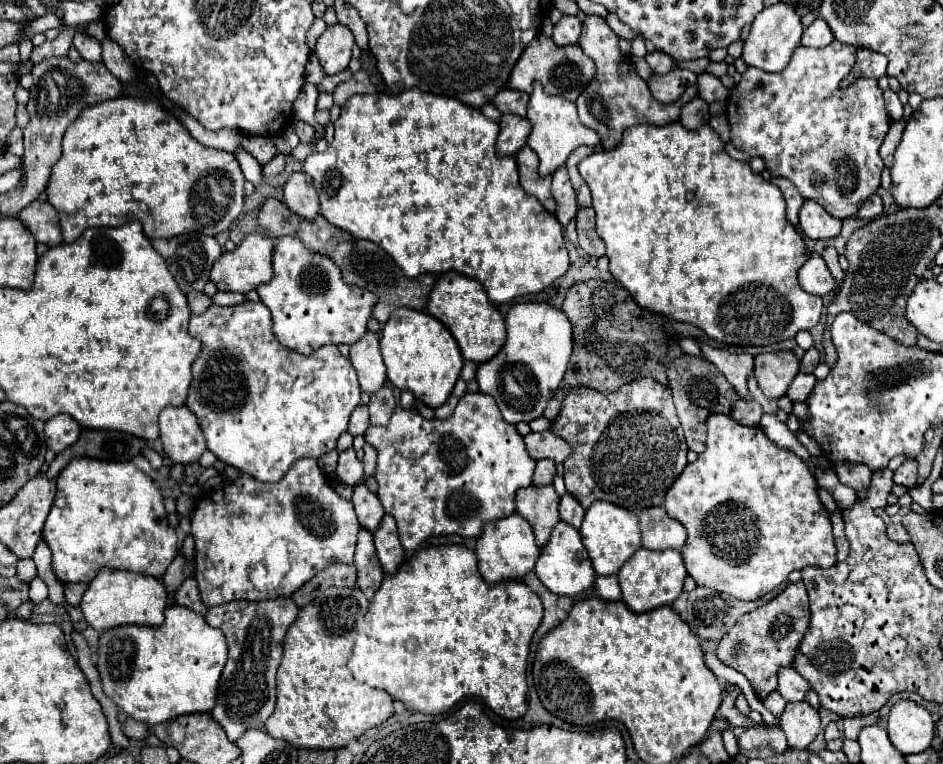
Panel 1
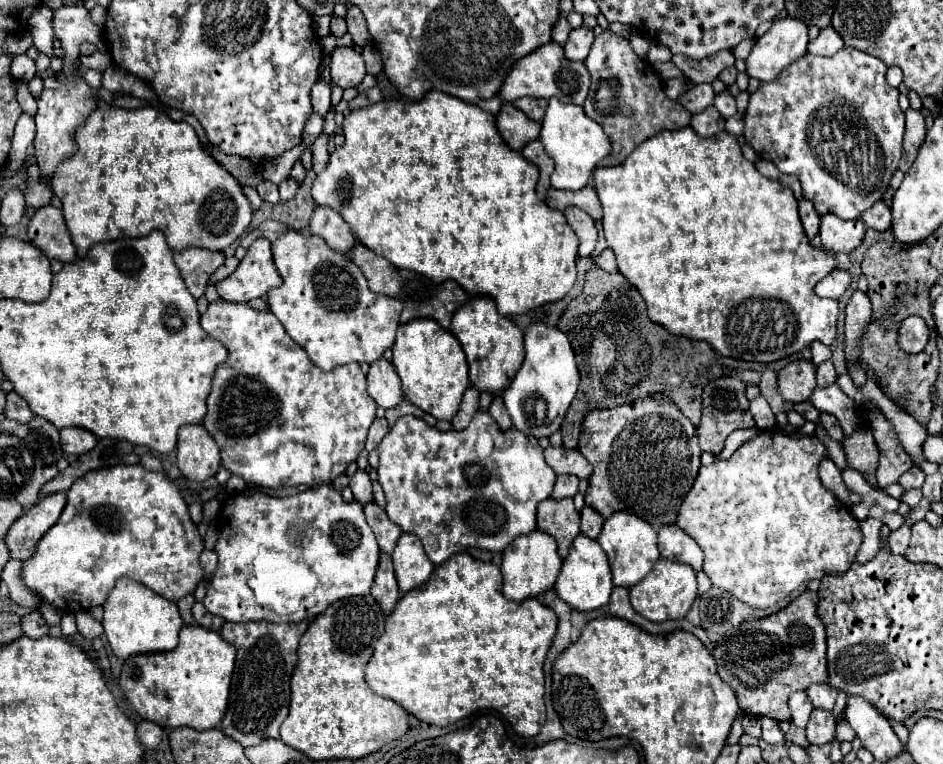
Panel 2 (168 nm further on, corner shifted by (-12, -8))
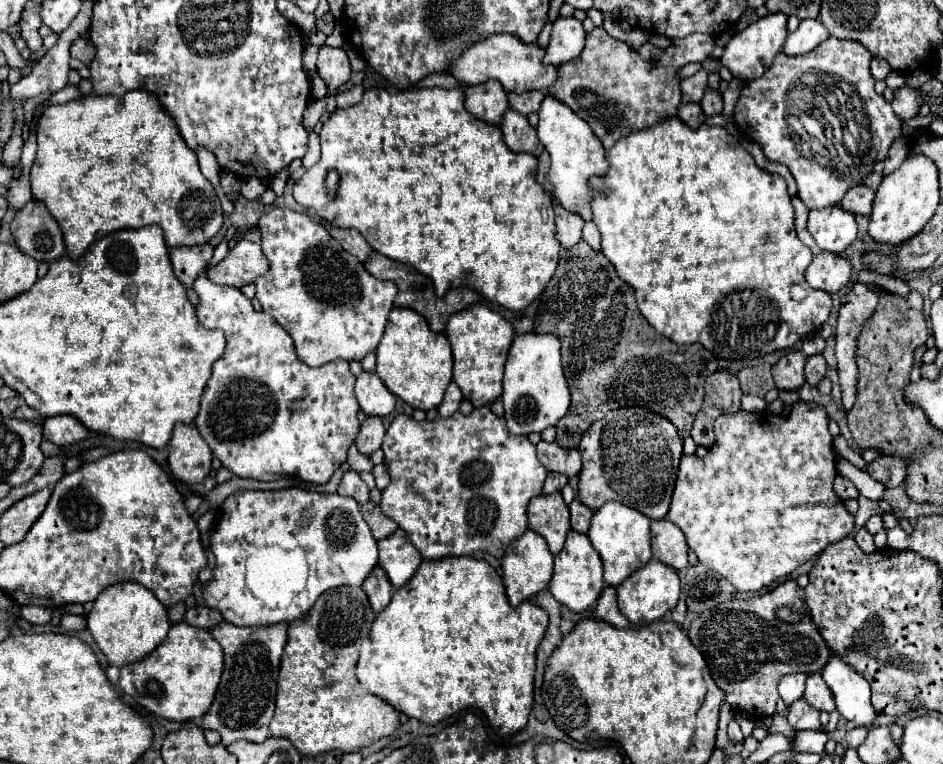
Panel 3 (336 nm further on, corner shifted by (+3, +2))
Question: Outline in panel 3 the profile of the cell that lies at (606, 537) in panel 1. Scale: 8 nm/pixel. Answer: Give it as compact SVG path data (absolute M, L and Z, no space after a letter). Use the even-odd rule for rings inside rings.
M605 502L593 514L587 536L603 560L605 582L611 586L619 586L631 572L635 572L637 568L641 568L651 560L649 518L633 508L623 506L621 502Z

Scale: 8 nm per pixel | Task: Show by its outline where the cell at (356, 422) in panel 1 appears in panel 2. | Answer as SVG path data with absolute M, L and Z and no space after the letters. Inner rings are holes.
M376 418L374 424L370 426L370 432L368 432L368 438L366 438L366 450L372 452L378 448L378 444L382 442L382 438L388 434L388 422L386 418Z

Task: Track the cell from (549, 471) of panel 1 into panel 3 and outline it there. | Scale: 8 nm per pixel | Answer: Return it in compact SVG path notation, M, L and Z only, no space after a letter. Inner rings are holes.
M549 472L547 480L545 480L545 486L543 486L543 494L553 494L553 492L561 490L565 484L567 484L567 476L565 474Z

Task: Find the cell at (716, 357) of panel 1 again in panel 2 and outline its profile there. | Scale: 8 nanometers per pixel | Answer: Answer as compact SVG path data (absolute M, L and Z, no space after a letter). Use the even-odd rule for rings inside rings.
M758 396L756 400L750 402L750 412L752 412L754 420L756 420L756 428L764 430L764 428L772 428L776 424L774 412L770 410L768 402L764 400L764 396Z

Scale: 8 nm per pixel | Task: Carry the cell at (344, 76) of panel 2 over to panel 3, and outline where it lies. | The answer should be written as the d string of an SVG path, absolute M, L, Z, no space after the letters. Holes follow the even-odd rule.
M323 44L319 48L319 60L317 60L317 74L325 80L329 92L333 94L335 88L345 84L349 80L351 68L349 58L343 48L333 48Z

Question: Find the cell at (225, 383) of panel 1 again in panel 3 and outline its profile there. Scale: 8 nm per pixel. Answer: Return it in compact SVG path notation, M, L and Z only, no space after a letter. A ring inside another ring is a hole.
M228 240L214 248L214 254L193 288L199 296L195 316L205 328L221 330L227 338L223 356L213 364L211 378L201 396L201 408L195 418L195 426L209 444L211 452L221 464L235 476L253 480L273 480L271 474L291 474L305 482L327 484L331 474L347 458L347 450L359 432L359 404L353 392L355 376L349 370L349 362L333 360L319 368L305 366L293 348L291 336L265 312L257 312L249 298L233 286L213 284L207 278L207 269L218 264L228 253Z

